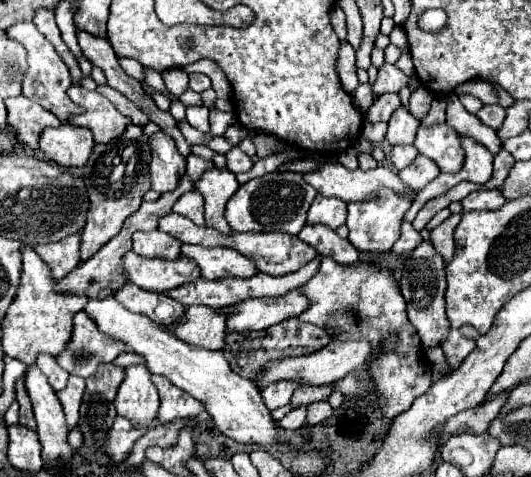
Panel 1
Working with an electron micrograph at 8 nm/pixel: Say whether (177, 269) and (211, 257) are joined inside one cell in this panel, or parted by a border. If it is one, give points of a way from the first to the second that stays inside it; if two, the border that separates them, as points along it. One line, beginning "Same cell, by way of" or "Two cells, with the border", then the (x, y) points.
Two cells, with the border (180, 255), (189, 257), (191, 260), (194, 260), (194, 263), (197, 263), (197, 266), (200, 270), (200, 277)

